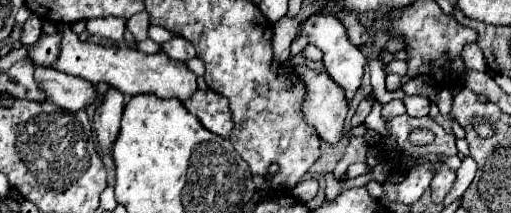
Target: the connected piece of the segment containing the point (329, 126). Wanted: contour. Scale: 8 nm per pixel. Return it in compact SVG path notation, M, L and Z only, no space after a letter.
M307 66L295 68L305 86L305 100L301 104L303 118L317 134L335 144L343 134L343 120L347 116L347 100L343 88L327 74L327 70L311 70Z

